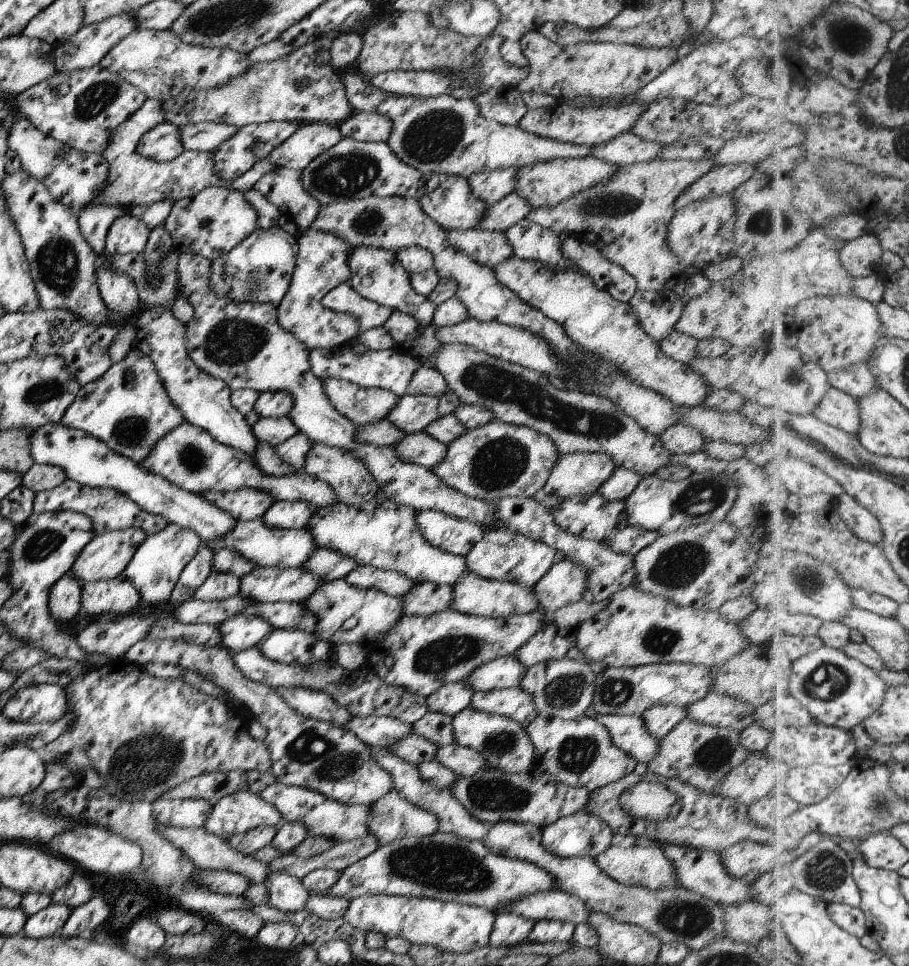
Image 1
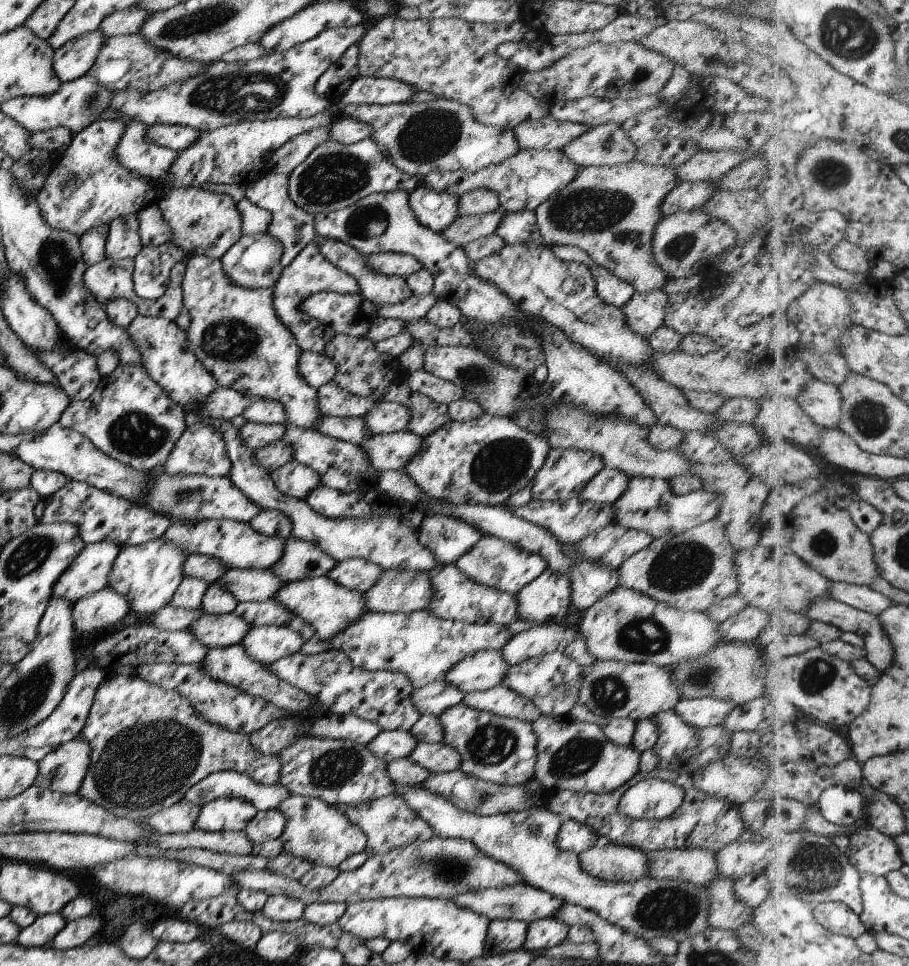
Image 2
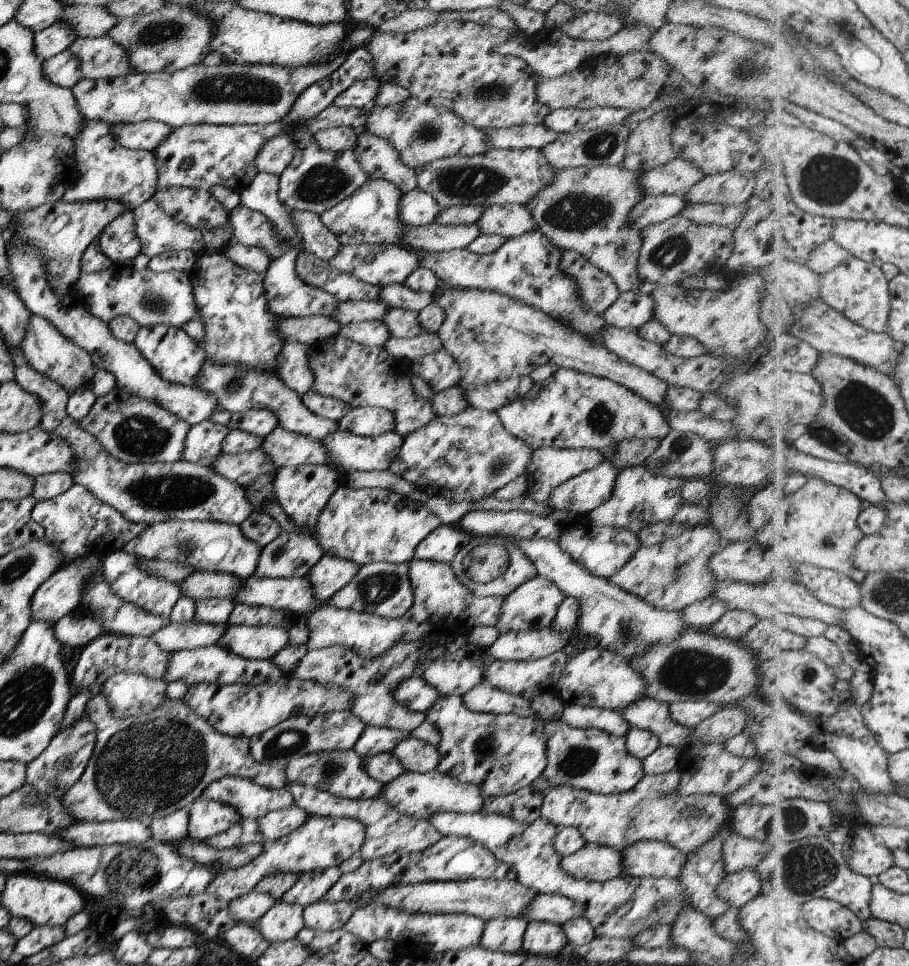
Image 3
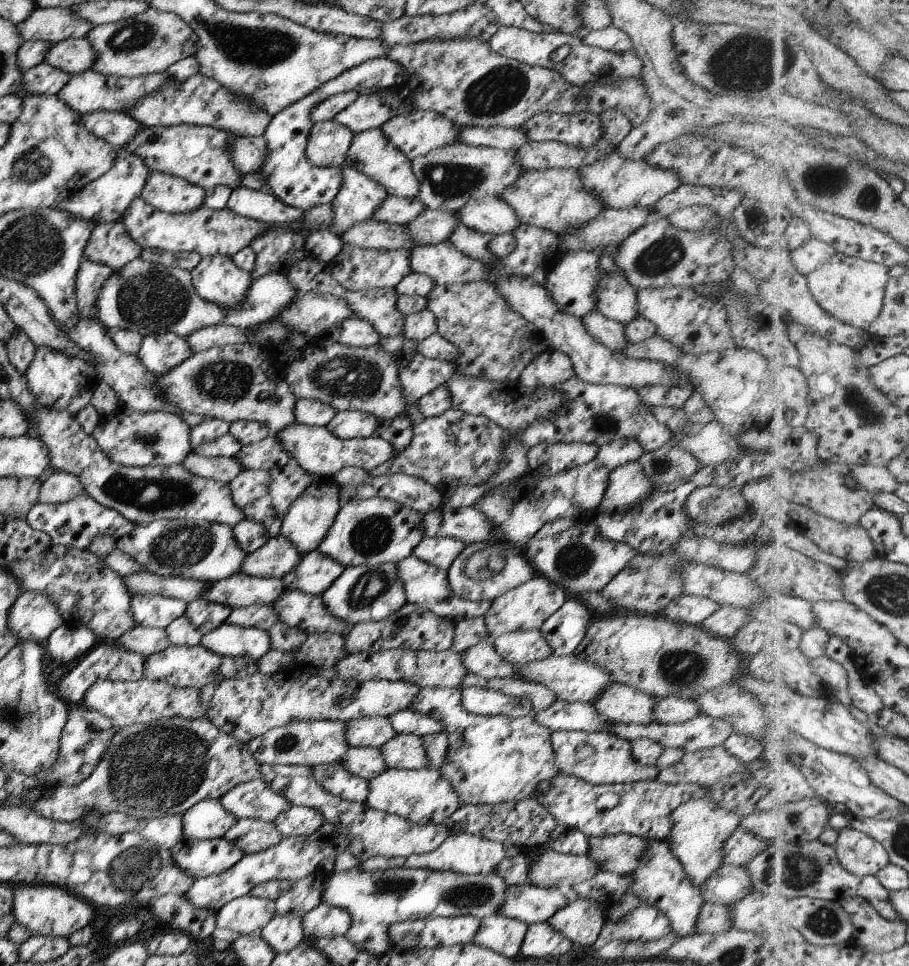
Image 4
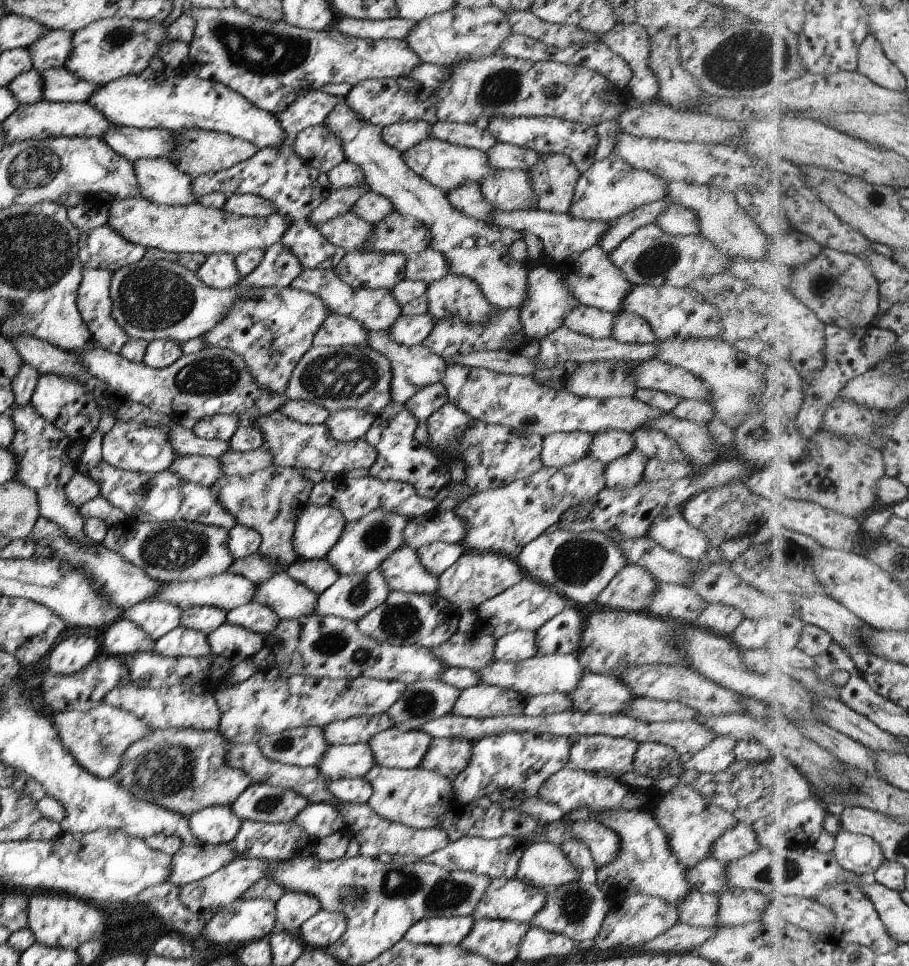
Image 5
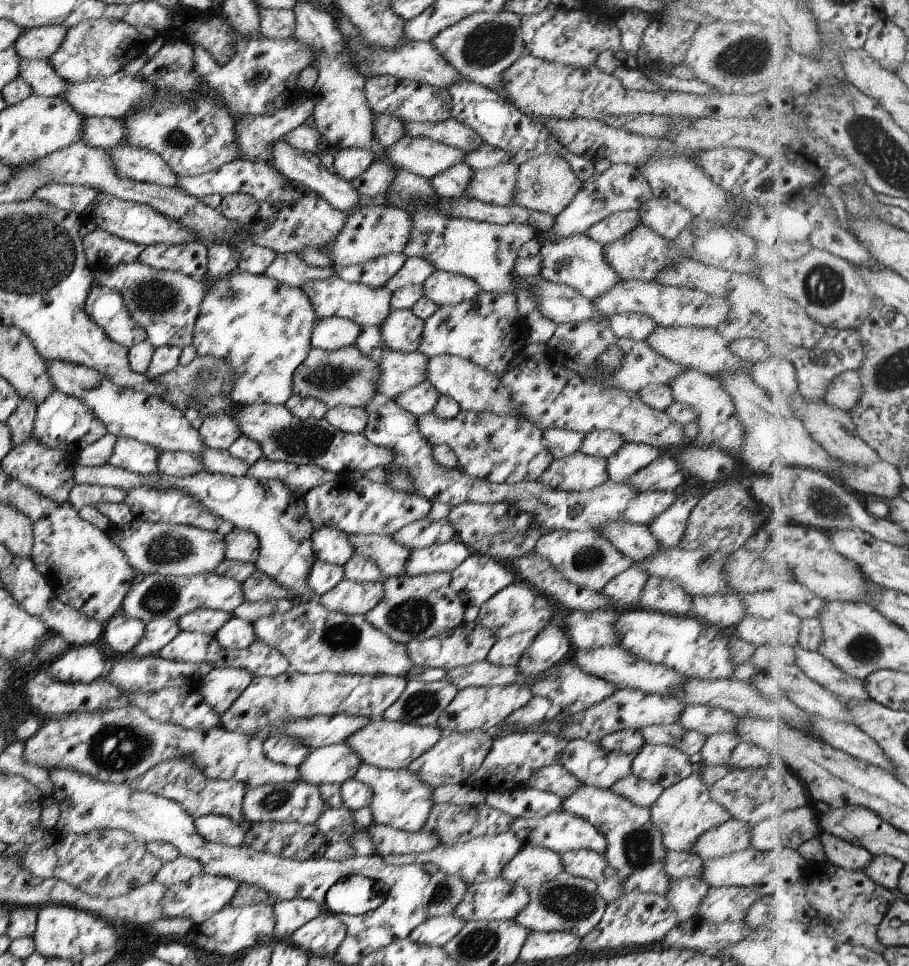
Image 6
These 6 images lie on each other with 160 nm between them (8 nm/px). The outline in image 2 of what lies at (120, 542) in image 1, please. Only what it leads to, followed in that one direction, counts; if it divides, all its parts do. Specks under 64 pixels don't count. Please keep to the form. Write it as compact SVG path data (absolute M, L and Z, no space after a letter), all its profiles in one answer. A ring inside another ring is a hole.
M113 542L84 544L72 564L53 584L51 597L63 598L73 605L83 596L102 590L119 551L119 546Z

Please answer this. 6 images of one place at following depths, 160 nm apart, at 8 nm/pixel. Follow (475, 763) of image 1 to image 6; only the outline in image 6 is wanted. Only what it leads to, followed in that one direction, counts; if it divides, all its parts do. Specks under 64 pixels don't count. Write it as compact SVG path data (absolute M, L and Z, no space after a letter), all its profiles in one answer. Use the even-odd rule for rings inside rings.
M383 716L373 718L367 725L351 733L345 743L357 756L361 763L367 763L382 769L405 769L420 754L429 750L443 735L435 724L419 726L387 720Z

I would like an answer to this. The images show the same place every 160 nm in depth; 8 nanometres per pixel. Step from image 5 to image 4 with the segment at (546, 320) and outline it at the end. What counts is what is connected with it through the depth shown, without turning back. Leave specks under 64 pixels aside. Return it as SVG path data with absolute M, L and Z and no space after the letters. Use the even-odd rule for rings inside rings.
M585 250L565 251L545 276L544 290L550 294L561 310L565 310L571 316L582 318L594 309L595 286L599 282L599 273L598 257L594 253Z

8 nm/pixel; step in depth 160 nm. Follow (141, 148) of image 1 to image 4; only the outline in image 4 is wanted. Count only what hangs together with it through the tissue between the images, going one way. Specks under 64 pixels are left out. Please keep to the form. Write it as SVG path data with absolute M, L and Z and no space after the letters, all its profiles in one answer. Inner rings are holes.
M116 148L114 163L108 171L67 198L61 199L57 207L75 218L93 224L117 221L129 203L140 196L148 172L148 168L137 155L125 152L122 148Z

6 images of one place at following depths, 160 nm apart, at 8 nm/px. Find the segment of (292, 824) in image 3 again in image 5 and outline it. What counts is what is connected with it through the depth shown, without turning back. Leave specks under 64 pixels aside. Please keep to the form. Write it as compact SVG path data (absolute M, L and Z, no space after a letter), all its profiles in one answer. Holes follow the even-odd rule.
M327 803L307 805L294 820L313 841L328 837L335 831L346 831L343 817Z

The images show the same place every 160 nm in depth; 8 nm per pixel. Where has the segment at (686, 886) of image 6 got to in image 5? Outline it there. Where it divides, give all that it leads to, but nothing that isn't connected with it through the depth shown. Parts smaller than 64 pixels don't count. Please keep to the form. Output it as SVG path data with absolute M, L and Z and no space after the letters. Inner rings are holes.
M689 889L676 904L678 920L692 927L717 926L718 896Z

